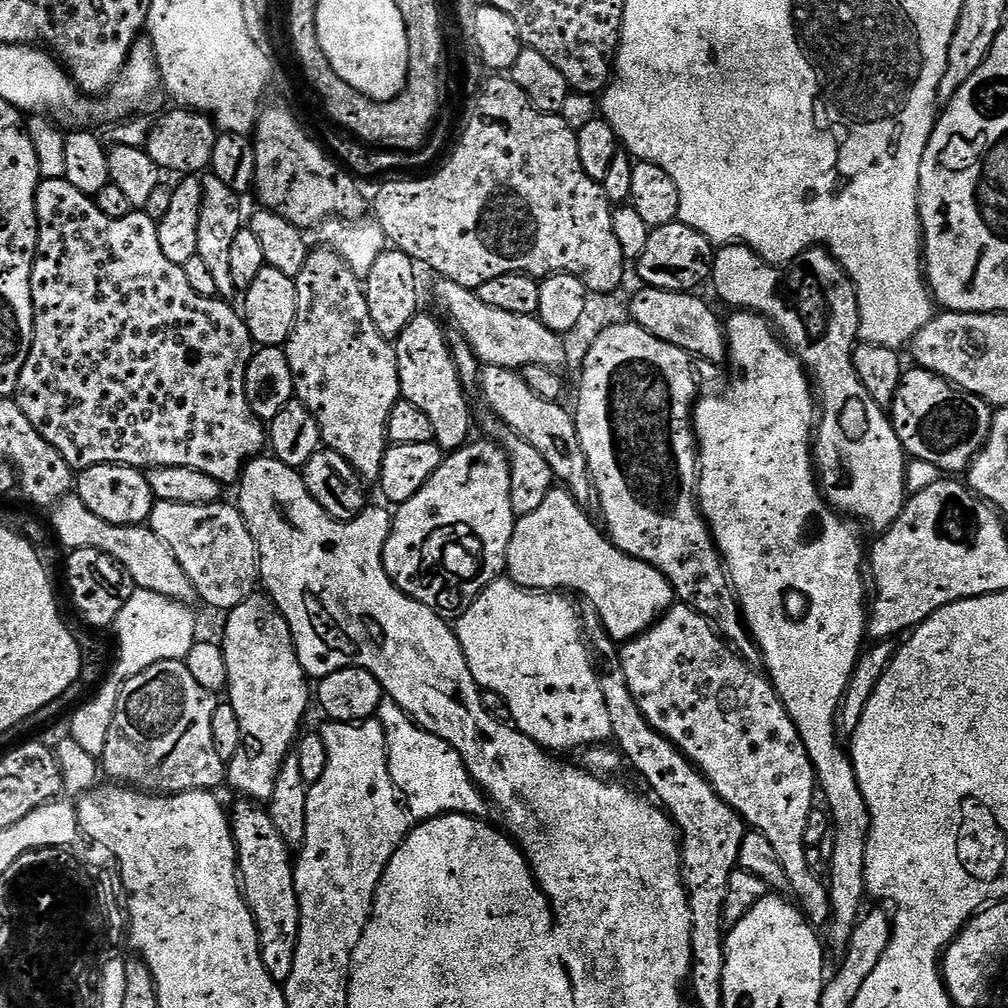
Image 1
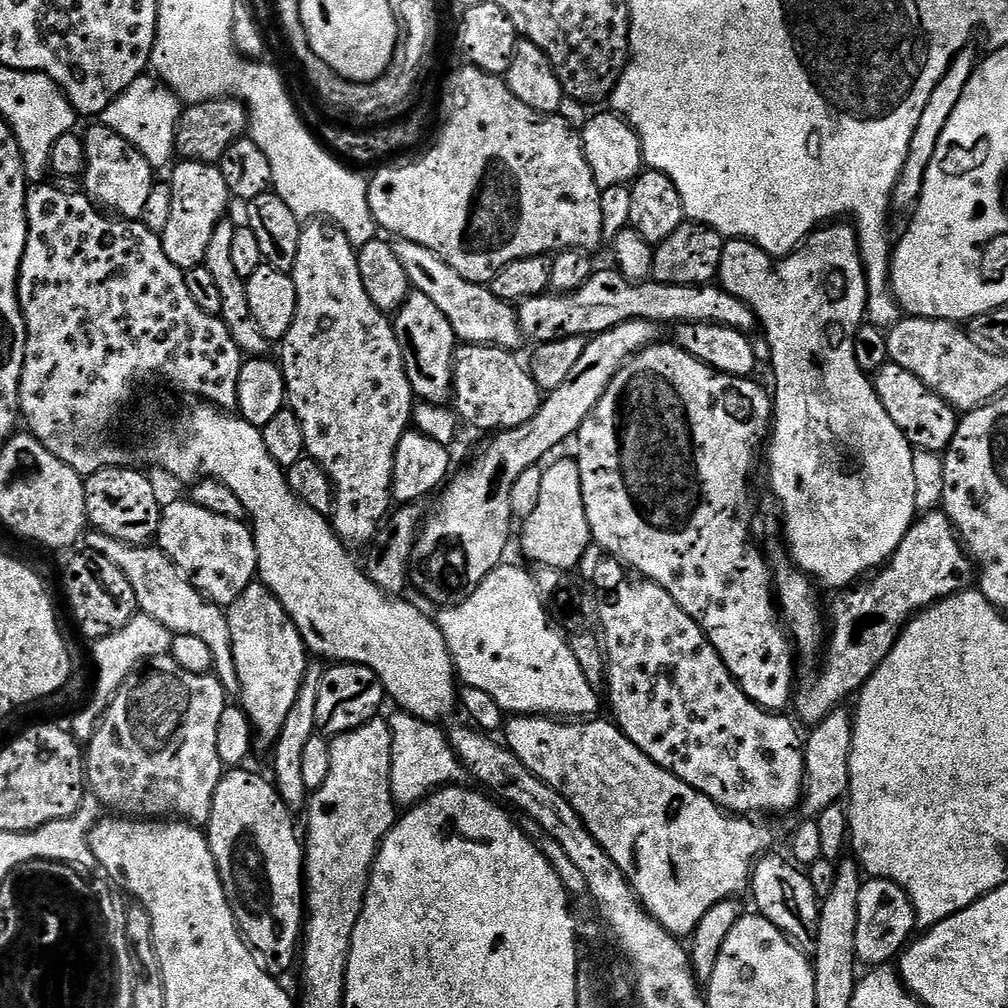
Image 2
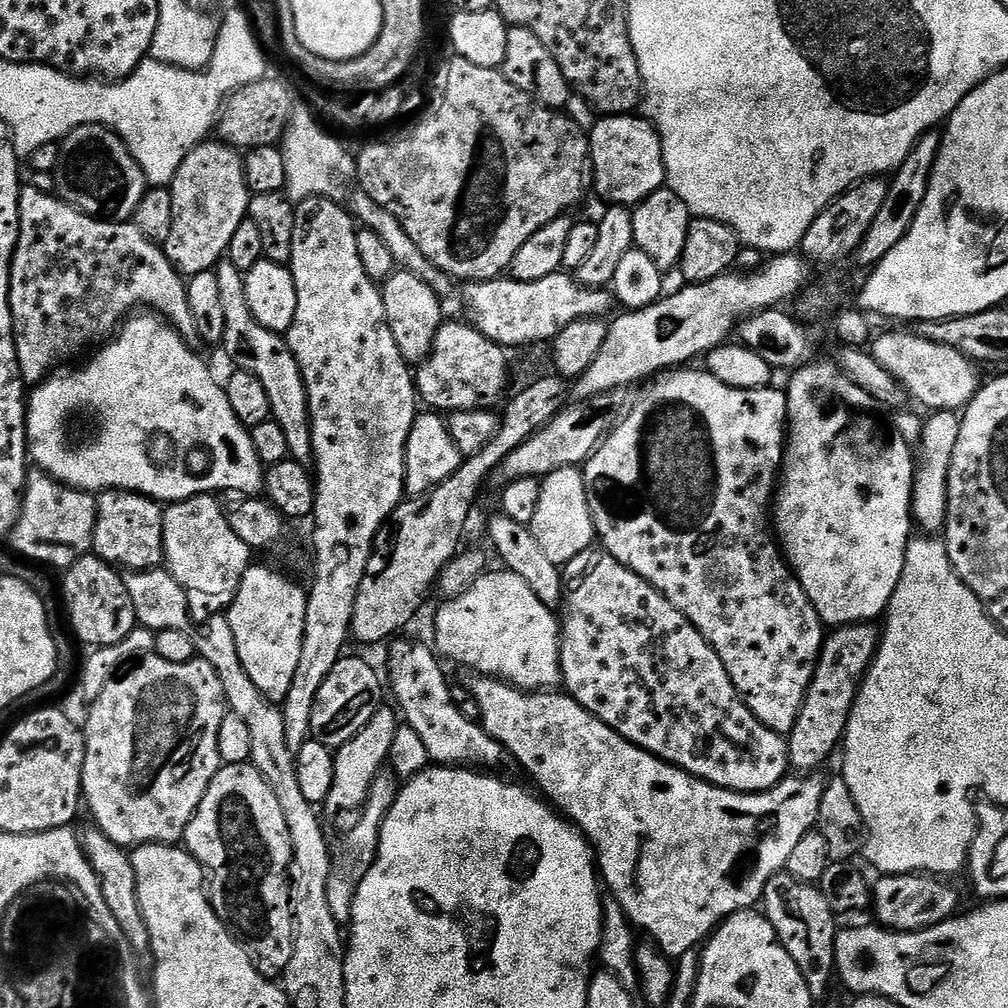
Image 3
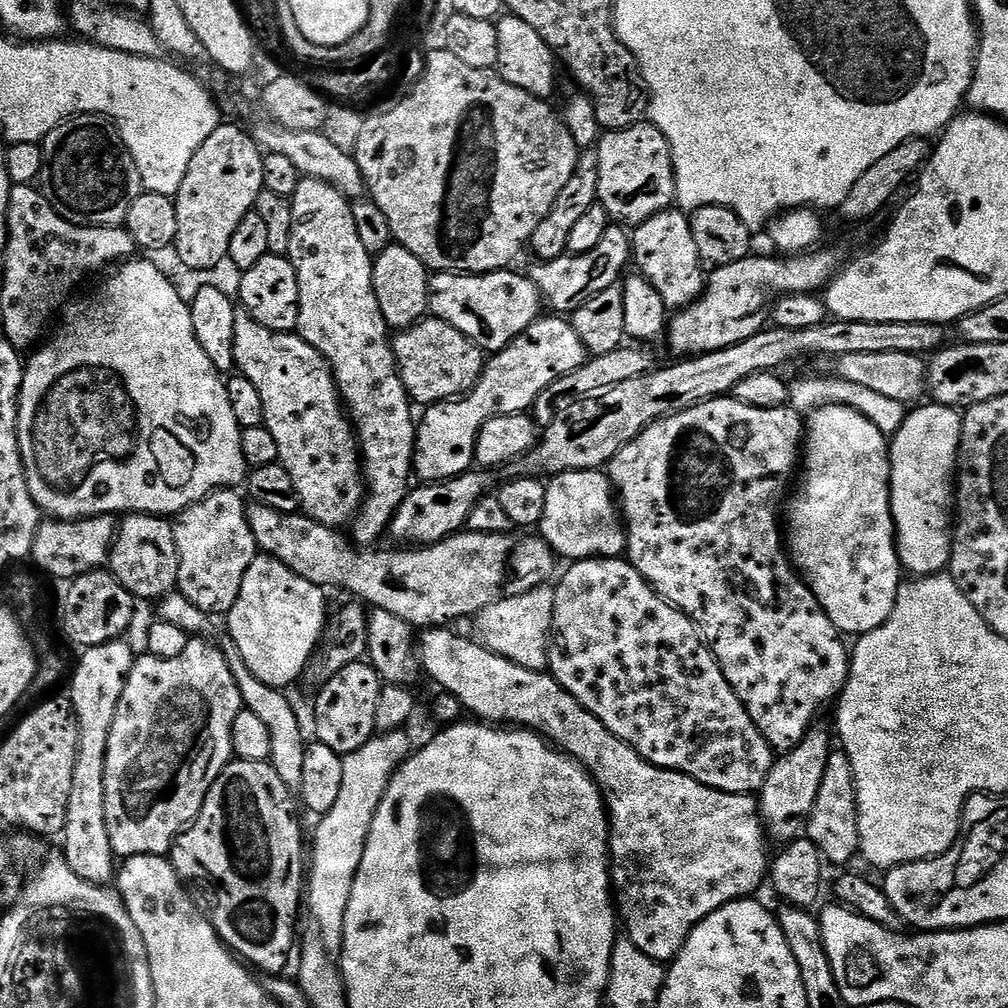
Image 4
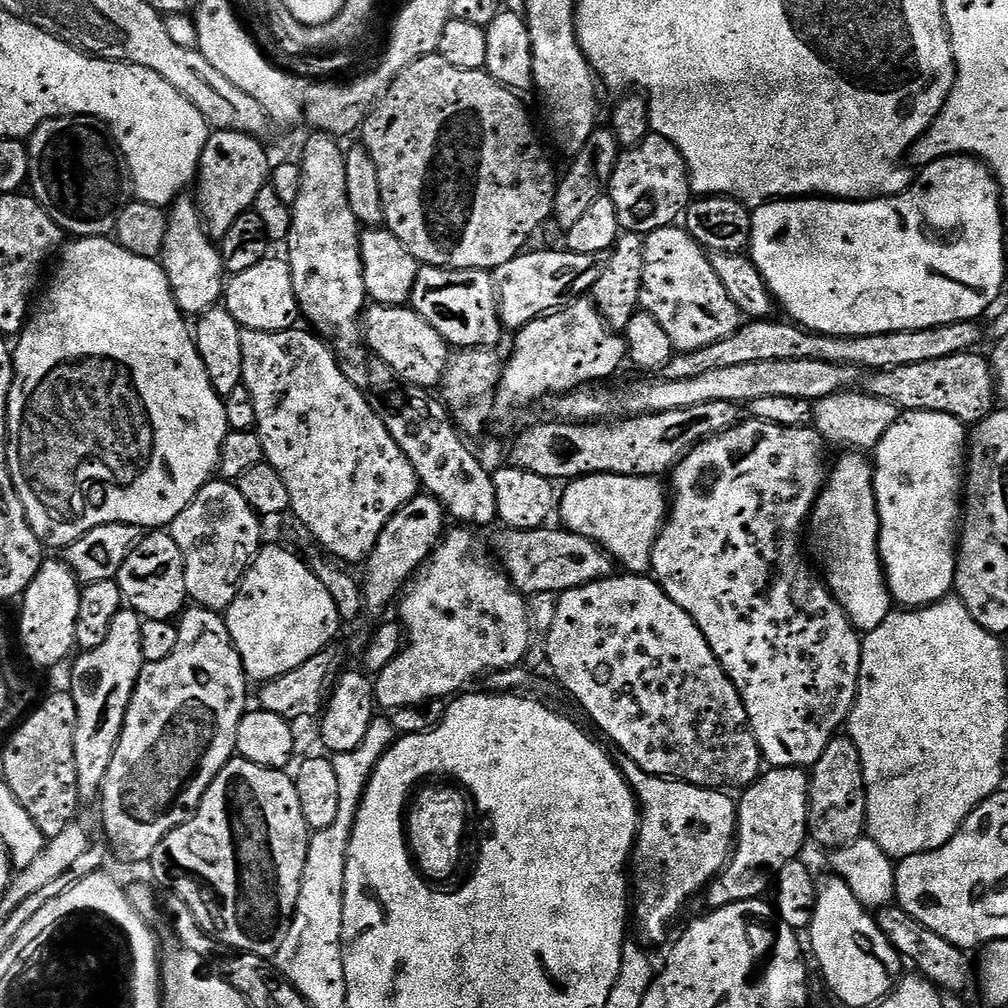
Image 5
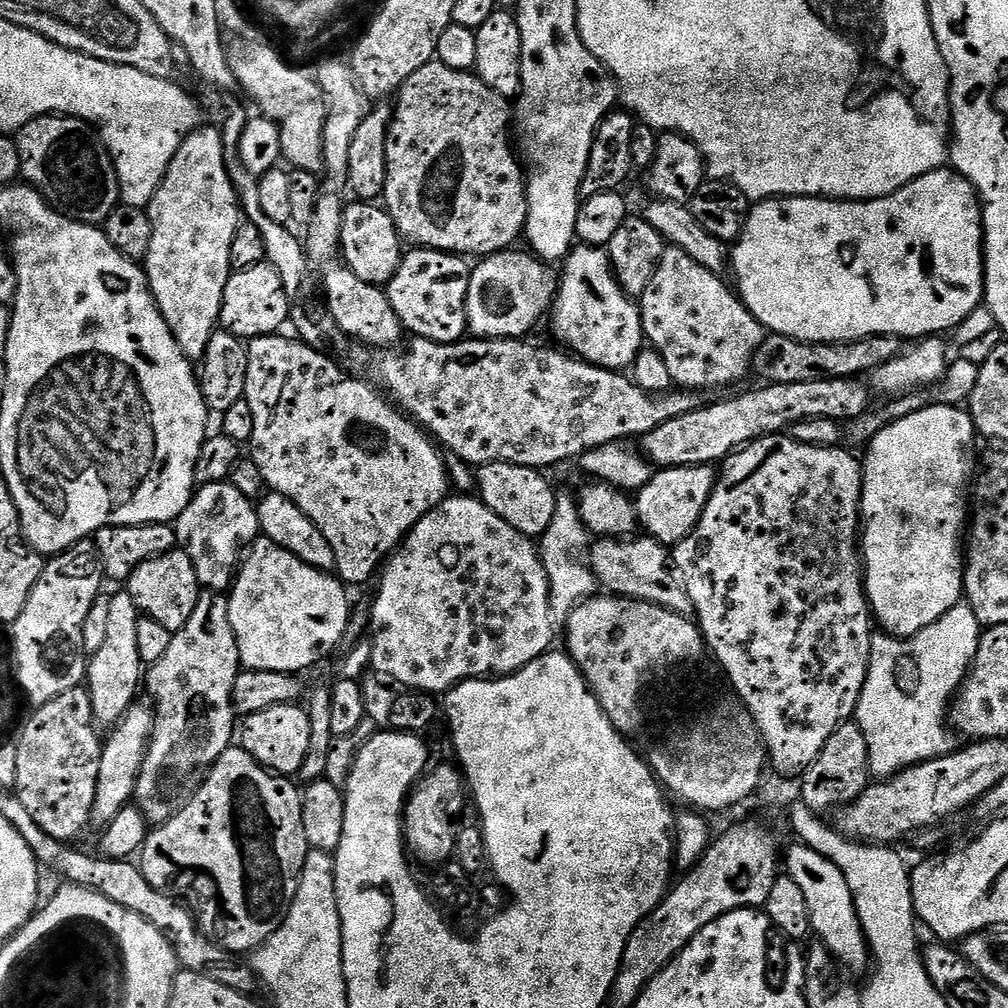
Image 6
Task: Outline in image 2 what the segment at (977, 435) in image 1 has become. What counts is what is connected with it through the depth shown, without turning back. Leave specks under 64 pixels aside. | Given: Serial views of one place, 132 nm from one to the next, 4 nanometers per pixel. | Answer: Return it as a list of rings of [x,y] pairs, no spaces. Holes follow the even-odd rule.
[[[891,362],[876,371],[874,383],[882,406],[886,406],[886,414],[894,418],[898,430],[904,432],[904,437],[913,446],[939,454],[947,452],[956,433],[957,409],[947,404],[938,394],[931,392],[914,374]]]

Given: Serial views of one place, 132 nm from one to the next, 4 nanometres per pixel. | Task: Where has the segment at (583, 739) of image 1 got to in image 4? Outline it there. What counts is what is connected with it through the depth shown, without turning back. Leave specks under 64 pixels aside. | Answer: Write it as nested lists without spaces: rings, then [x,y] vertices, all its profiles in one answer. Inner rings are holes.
[[[541,586],[532,592],[518,594],[514,598],[504,598],[484,608],[474,620],[480,627],[479,643],[498,654],[502,658],[510,658],[510,662],[518,662],[518,666],[526,666],[526,670],[545,671],[548,668],[548,637],[552,630],[554,614],[554,591],[551,587]]]

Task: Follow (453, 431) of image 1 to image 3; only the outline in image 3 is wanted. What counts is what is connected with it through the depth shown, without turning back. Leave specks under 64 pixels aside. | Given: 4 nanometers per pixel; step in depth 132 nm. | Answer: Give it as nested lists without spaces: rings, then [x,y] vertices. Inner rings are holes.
[[[397,270],[390,279],[383,281],[382,295],[386,322],[390,326],[390,334],[394,334],[394,342],[398,342],[402,358],[409,366],[418,366],[432,352],[434,338],[446,322],[444,308],[440,305],[441,293],[422,282],[418,274]]]

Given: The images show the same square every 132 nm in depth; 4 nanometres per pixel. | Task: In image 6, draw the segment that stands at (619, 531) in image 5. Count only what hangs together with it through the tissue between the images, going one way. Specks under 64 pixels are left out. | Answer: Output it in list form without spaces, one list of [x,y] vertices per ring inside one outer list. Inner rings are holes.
[[[695,464],[689,468],[665,468],[657,471],[652,481],[635,493],[636,519],[651,539],[665,546],[681,544],[698,526],[706,502],[716,488],[718,472],[713,465]]]

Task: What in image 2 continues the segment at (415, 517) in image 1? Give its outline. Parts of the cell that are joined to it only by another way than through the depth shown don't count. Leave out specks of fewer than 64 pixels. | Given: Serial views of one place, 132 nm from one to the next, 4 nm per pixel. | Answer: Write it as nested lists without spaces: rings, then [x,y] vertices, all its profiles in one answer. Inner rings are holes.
[[[631,320],[622,322],[602,334],[591,337],[586,351],[582,353],[582,359],[574,366],[570,378],[558,386],[558,390],[547,393],[546,399],[541,403],[538,414],[530,418],[517,428],[501,430],[491,437],[488,449],[469,466],[465,472],[460,472],[447,481],[446,487],[439,493],[440,505],[432,517],[423,521],[420,535],[416,537],[416,545],[412,551],[412,563],[410,565],[410,580],[416,588],[428,600],[433,600],[436,606],[451,606],[461,604],[488,575],[493,572],[505,559],[504,551],[508,548],[508,535],[512,532],[514,517],[510,510],[510,490],[514,490],[514,482],[522,478],[526,470],[537,467],[543,456],[551,457],[559,444],[564,444],[573,439],[579,432],[582,422],[598,406],[602,394],[610,386],[612,379],[618,374],[618,370],[642,349],[650,344],[657,343],[657,325],[650,320]]]

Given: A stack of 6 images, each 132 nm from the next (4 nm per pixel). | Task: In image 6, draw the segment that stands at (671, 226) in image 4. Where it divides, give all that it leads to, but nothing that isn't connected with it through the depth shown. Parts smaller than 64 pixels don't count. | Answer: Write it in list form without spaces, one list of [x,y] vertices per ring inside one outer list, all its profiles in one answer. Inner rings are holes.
[[[673,246],[665,247],[658,270],[650,278],[650,286],[638,297],[640,317],[644,327],[645,341],[662,354],[662,360],[670,369],[673,385],[680,390],[704,394],[707,388],[728,388],[744,380],[752,372],[752,359],[762,346],[766,329],[750,314],[739,295],[723,284],[719,275],[711,273],[706,266],[694,262],[689,254]]]

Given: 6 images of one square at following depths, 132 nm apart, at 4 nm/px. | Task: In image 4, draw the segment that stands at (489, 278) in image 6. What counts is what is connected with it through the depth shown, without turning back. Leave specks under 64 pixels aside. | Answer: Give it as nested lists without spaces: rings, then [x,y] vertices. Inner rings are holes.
[[[615,222],[609,223],[606,234],[602,234],[602,242],[589,252],[578,252],[559,256],[557,260],[533,263],[530,279],[540,291],[543,303],[548,304],[553,313],[571,314],[578,310],[594,294],[602,294],[606,286],[621,283],[626,269],[632,260],[632,238],[627,227]]]

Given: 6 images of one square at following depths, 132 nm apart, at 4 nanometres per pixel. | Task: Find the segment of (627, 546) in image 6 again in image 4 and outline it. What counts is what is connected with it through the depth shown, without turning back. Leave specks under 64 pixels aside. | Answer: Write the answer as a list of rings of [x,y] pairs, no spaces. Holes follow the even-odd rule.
[[[249,503],[246,515],[250,534],[254,534],[254,542],[263,555],[273,556],[278,562],[294,570],[294,574],[306,578],[306,582],[314,582],[319,588],[345,588],[352,595],[349,597],[365,605],[390,610],[390,614],[402,618],[402,622],[411,624],[416,630],[443,628],[451,625],[451,620],[460,620],[463,616],[475,617],[494,602],[532,592],[535,588],[547,585],[552,575],[557,575],[556,553],[536,534],[516,536],[503,532],[461,530],[437,544],[400,550],[404,552],[372,552],[376,550],[361,550],[347,539],[344,541],[337,529],[327,528],[322,522],[311,520],[300,512],[270,510],[270,506]]]

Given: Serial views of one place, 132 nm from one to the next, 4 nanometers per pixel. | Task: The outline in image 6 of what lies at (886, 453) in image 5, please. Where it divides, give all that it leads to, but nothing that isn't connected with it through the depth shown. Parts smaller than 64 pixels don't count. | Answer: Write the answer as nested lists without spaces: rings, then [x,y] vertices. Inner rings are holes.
[[[934,404],[918,410],[908,417],[885,425],[883,429],[866,445],[868,453],[862,456],[864,469],[864,493],[860,499],[862,517],[862,571],[864,573],[864,591],[868,593],[868,606],[872,610],[875,623],[880,624],[885,633],[897,638],[917,636],[926,626],[938,622],[942,614],[949,612],[964,596],[964,566],[966,563],[966,529],[970,524],[970,485],[974,480],[972,467],[976,464],[976,440],[978,433],[972,416],[963,407],[951,404]]]

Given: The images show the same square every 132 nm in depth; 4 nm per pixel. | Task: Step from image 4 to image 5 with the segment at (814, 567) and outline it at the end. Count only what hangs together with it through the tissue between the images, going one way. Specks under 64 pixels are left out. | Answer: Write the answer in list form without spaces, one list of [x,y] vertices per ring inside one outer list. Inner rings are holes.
[[[848,450],[845,452],[845,456],[842,457],[833,468],[831,465],[830,471],[826,476],[824,489],[820,491],[820,496],[816,500],[816,507],[812,510],[810,517],[810,540],[812,536],[812,544],[816,547],[817,554],[820,555],[820,564],[825,568],[825,572],[822,572],[822,576],[829,590],[832,591],[832,597],[840,603],[842,610],[850,618],[850,622],[855,626],[857,632],[867,634],[874,630],[878,630],[878,626],[882,626],[882,622],[886,622],[886,618],[894,610],[894,601],[884,574],[884,563],[880,561],[880,515],[878,514],[876,491],[874,490],[874,464],[869,457],[868,460],[864,457],[867,455],[861,454],[859,451]]]

